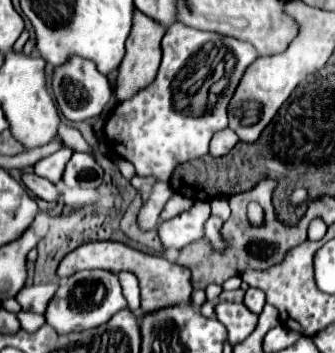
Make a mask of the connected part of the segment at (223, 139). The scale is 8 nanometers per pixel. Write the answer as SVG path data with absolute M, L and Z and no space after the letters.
M223 129L223 131L217 131L211 139L211 145L209 145L209 153L213 157L221 157L221 155L227 155L235 143L239 141L239 137L231 131L231 129Z

